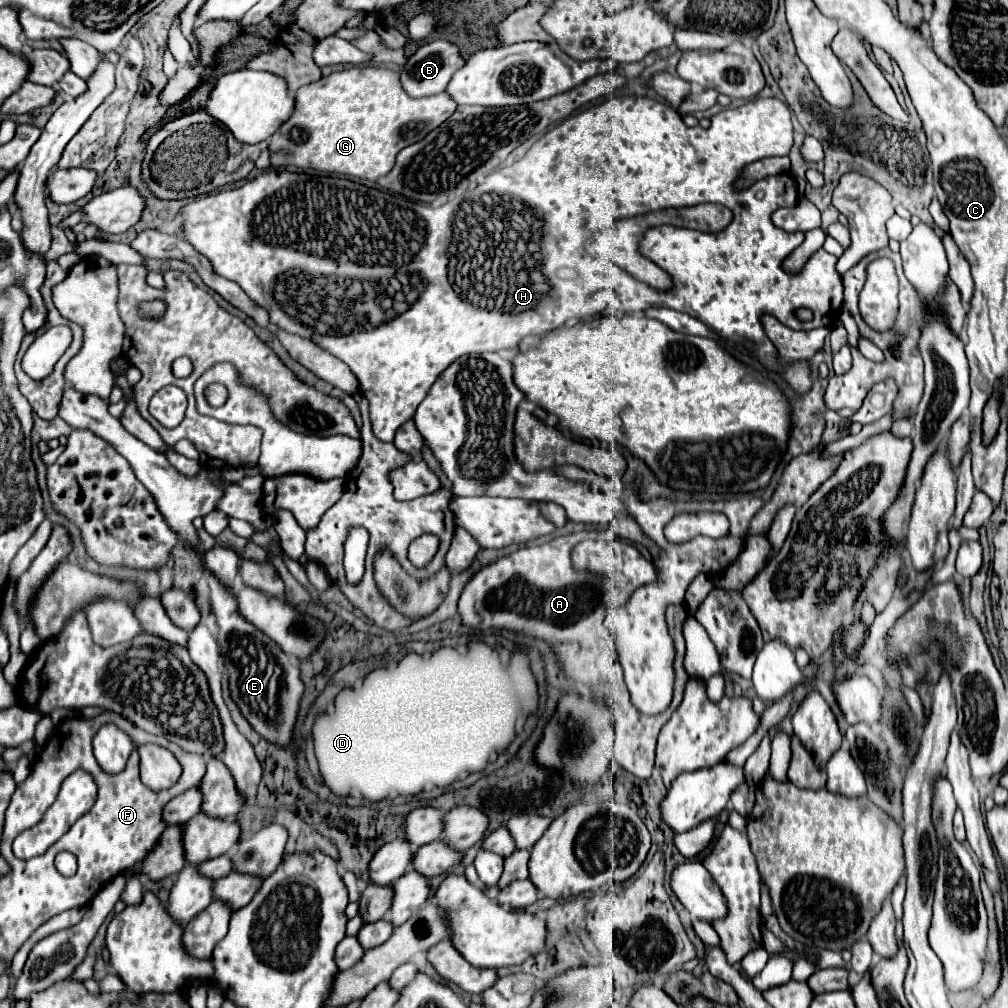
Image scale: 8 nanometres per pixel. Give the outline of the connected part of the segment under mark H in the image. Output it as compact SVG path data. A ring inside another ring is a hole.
M616 96L598 104L598 106L588 108L588 110L576 114L576 116L570 116L568 120L558 124L556 128L548 130L524 154L524 158L520 158L518 162L514 162L510 166L502 166L502 168L490 172L486 176L486 180L480 186L476 186L472 192L468 192L462 198L450 200L450 202L446 202L444 206L438 206L438 208L432 208L432 206L420 204L420 202L412 202L412 200L404 200L404 196L396 196L396 194L390 194L390 192L366 188L358 182L350 182L350 180L344 180L344 178L310 176L310 174L294 174L294 172L286 172L286 170L284 172L272 170L272 172L262 172L256 180L246 182L240 188L220 190L220 192L208 194L204 198L198 198L198 200L192 200L190 204L186 204L180 210L182 238L188 244L192 244L198 254L202 254L210 260L212 270L218 276L224 276L224 278L236 282L258 306L266 308L272 324L276 324L278 328L282 328L290 334L298 334L302 338L314 340L314 344L318 344L320 348L324 348L326 352L334 354L336 358L340 358L342 362L346 362L350 366L350 370L354 372L354 376L360 384L360 392L364 392L364 396L368 398L372 432L382 442L392 442L394 434L402 426L402 422L412 420L418 404L424 400L424 396L428 394L432 384L436 382L440 372L448 364L452 364L456 358L460 358L464 354L476 354L476 352L498 352L498 350L506 350L506 348L518 348L518 342L528 334L540 334L542 336L542 334L548 334L548 332L560 328L568 318L590 318L590 316L602 314L606 308L620 310L620 312L626 314L626 312L642 312L650 306L666 306L666 308L690 314L690 316L698 318L700 322L704 322L712 332L716 332L724 340L730 340L730 342L742 346L751 358L762 364L766 370L778 373L784 378L794 389L794 392L804 394L812 386L810 360L794 362L792 364L792 366L796 366L796 368L792 368L794 372L780 368L778 350L768 340L768 336L764 334L764 328L760 324L760 316L762 314L772 314L784 326L788 326L792 330L812 330L812 328L820 328L820 326L832 326L836 322L840 310L842 310L842 290L844 290L844 280L836 272L838 258L834 254L828 254L826 250L818 250L808 258L808 262L804 264L804 268L800 272L790 274L782 268L784 258L788 258L790 252L794 252L804 242L802 232L784 232L784 230L776 228L770 220L774 210L778 210L782 206L796 206L796 202L798 202L798 190L796 190L790 174L776 174L776 176L770 176L770 178L762 178L762 180L754 182L752 186L748 186L744 190L734 190L734 182L738 180L738 174L744 170L746 164L768 158L768 156L786 156L790 152L790 146L792 146L792 120L790 120L790 116L792 116L790 108L782 100L778 100L778 98L758 98L758 100L752 100L744 106L728 108L728 110L718 112L712 120L712 126L708 130L704 130L702 126L688 128L682 122L682 116L678 114L678 110L674 110L670 104L656 102L656 100L647 96ZM702 202L714 202L714 204L722 204L722 206L730 208L732 214L734 214L734 220L728 224L726 232L718 232L718 234L706 234L706 232L696 232L696 230L688 230L688 228L668 226L666 262L664 264L656 262L674 280L674 288L668 290L668 292L652 290L650 286L634 280L628 272L620 270L618 266L614 265L614 262L608 263L608 260L604 260L604 258L588 254L588 244L590 244L594 232L598 232L600 226L602 226L602 229L599 232L606 230L603 224L610 224L616 218L640 216L640 214L646 214L646 212L652 212L652 210L664 210L664 208L688 208L688 206L702 204ZM798 308L810 308L814 312L814 320L812 322L800 322L794 316L794 310L798 310Z

